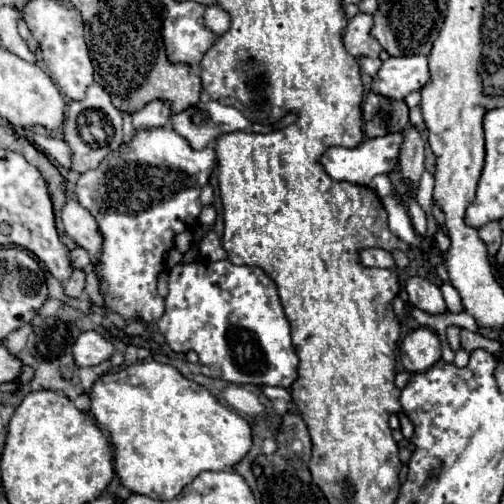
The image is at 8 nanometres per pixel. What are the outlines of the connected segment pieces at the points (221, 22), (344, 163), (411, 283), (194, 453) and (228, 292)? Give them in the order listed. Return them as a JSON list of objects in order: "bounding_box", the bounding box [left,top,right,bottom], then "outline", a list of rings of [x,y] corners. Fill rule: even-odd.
[{"bounding_box":[206,6,230,34],"outline":[[[210,6],[206,10],[206,24],[212,32],[216,34],[224,34],[230,28],[230,16],[228,12],[224,12],[220,6]]]},{"bounding_box":[320,134,402,184],"outline":[[[388,134],[380,138],[364,138],[356,148],[344,148],[344,146],[332,146],[328,148],[320,164],[324,166],[326,174],[332,180],[346,180],[352,184],[370,184],[370,180],[378,174],[390,174],[396,164],[398,164],[398,154],[400,154],[400,144],[402,144],[402,134]]]},{"bounding_box":[404,276,446,314],"outline":[[[410,276],[404,282],[404,290],[412,298],[412,304],[428,314],[444,314],[446,312],[446,302],[442,298],[442,292],[436,282],[420,278],[420,276]]]},{"bounding_box":[86,360,252,500],"outline":[[[150,360],[122,368],[120,372],[102,374],[88,392],[88,398],[90,408],[86,410],[86,414],[92,416],[94,424],[104,434],[108,432],[108,438],[114,446],[114,472],[120,478],[122,486],[136,494],[146,494],[156,500],[172,500],[200,472],[228,470],[236,462],[240,462],[252,448],[248,422],[242,416],[238,416],[232,408],[222,406],[206,388],[202,398],[202,386],[184,378],[170,364]],[[116,422],[138,422],[138,432],[114,432],[112,426]]]},{"bounding_box":[156,260,298,388],"outline":[[[230,260],[178,264],[170,270],[168,296],[164,300],[166,312],[156,322],[162,336],[174,352],[186,354],[188,350],[194,350],[202,362],[202,374],[234,384],[266,384],[280,388],[290,388],[296,380],[298,356],[290,340],[290,324],[284,316],[276,284],[262,268],[236,266]]]}]

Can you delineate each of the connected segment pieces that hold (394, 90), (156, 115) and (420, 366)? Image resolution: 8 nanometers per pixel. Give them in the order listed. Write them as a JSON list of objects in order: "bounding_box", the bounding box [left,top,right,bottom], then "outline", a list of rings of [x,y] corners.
[{"bounding_box":[370,56,430,100],"outline":[[[390,56],[372,76],[370,88],[380,96],[402,100],[406,94],[422,90],[428,80],[430,70],[426,56]]]},{"bounding_box":[132,102,168,130],"outline":[[[150,102],[140,112],[132,114],[134,130],[148,130],[148,128],[160,128],[168,126],[168,106],[162,102]]]},{"bounding_box":[398,328,440,372],"outline":[[[416,328],[404,336],[398,354],[408,372],[424,372],[440,360],[440,340],[430,328]]]}]

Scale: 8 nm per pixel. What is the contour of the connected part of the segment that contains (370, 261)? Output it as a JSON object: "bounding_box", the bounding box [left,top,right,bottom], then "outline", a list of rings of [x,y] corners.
{"bounding_box":[360,248,394,268],"outline":[[[364,248],[364,252],[360,252],[360,264],[366,268],[394,268],[390,252],[382,248]]]}

